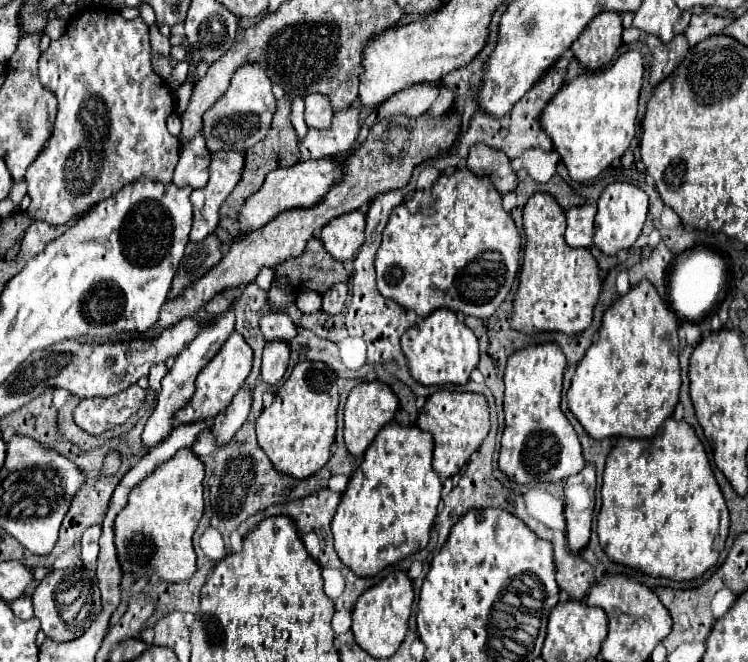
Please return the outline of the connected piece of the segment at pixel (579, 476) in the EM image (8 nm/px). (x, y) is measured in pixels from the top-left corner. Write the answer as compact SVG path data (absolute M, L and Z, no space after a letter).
M588 463L586 469L572 475L564 483L564 513L566 513L566 539L570 551L580 555L580 551L588 545L590 527L592 527L592 511L594 511L594 465Z

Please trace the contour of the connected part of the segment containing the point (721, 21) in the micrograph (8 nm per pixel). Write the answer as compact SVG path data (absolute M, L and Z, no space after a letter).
M698 13L692 15L690 25L686 27L686 39L690 45L696 45L700 41L704 41L710 35L718 35L722 33L722 29L726 25L730 25L732 19L724 19L724 17L716 17L712 13Z

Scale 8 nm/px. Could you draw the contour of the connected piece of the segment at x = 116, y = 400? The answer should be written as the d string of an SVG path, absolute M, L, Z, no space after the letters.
M136 383L112 397L90 397L82 399L74 409L74 423L90 435L100 435L116 425L126 423L144 403L146 389Z

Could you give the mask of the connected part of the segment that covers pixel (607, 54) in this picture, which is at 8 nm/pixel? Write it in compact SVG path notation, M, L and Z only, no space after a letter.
M614 11L596 15L572 43L574 57L588 69L608 65L622 43L622 17Z

